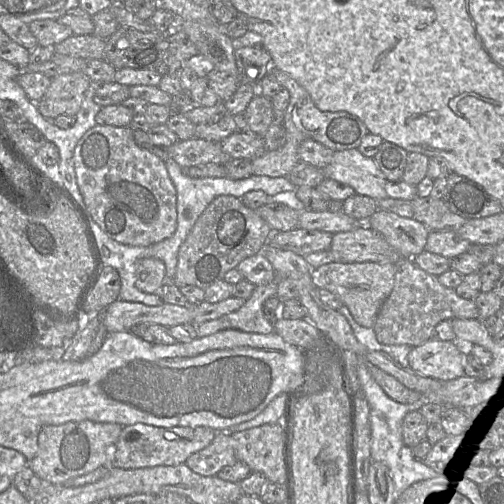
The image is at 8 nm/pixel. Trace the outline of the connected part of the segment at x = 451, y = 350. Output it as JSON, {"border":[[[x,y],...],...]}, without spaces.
{"border":[[[431,338],[412,347],[409,367],[414,372],[442,382],[459,378],[464,374],[463,355],[465,347],[456,341]]]}

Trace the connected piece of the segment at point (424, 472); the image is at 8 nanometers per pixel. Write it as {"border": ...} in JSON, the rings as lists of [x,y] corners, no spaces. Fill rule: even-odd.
{"border":[[[360,359],[357,377],[361,391],[370,408],[371,460],[372,462],[381,462],[388,467],[395,485],[395,498],[397,500],[412,484],[428,479],[435,474],[423,461],[417,460],[412,454],[412,448],[403,442],[402,422],[406,414],[414,406],[399,403],[391,399],[373,379],[369,364],[365,360]]]}

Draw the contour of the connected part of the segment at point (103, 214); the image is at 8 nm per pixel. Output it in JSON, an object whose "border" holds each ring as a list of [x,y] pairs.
{"border":[[[95,125],[89,129],[77,143],[74,150],[73,162],[77,184],[87,208],[86,214],[89,213],[93,221],[110,238],[124,245],[149,246],[170,238],[175,233],[177,228],[177,191],[169,176],[166,164],[152,152],[138,146],[134,139],[134,133],[128,126]]]}

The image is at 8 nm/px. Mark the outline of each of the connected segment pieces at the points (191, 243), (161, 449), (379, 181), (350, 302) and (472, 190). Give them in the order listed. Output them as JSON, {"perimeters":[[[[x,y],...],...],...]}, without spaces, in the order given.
{"perimeters":[[[[219,196],[199,216],[185,241],[180,246],[174,284],[179,288],[193,285],[206,290],[213,283],[223,280],[225,274],[229,270],[237,268],[244,259],[262,253],[272,235],[272,229],[256,210],[246,207],[241,199],[234,196]]],[[[144,423],[123,426],[114,447],[110,468],[139,469],[156,466],[177,466],[185,463],[193,453],[207,447],[216,436],[208,427],[155,427]]],[[[358,148],[334,151],[331,162],[323,169],[325,177],[352,187],[356,194],[370,197],[376,201],[387,198],[385,185],[387,179],[375,160],[364,156]]],[[[335,261],[311,271],[314,286],[333,293],[348,308],[354,320],[365,328],[373,328],[383,303],[392,292],[395,275],[395,264],[375,262],[345,263]]],[[[456,173],[447,177],[444,201],[451,212],[466,220],[492,216],[503,211],[500,203],[478,184]]]]}

